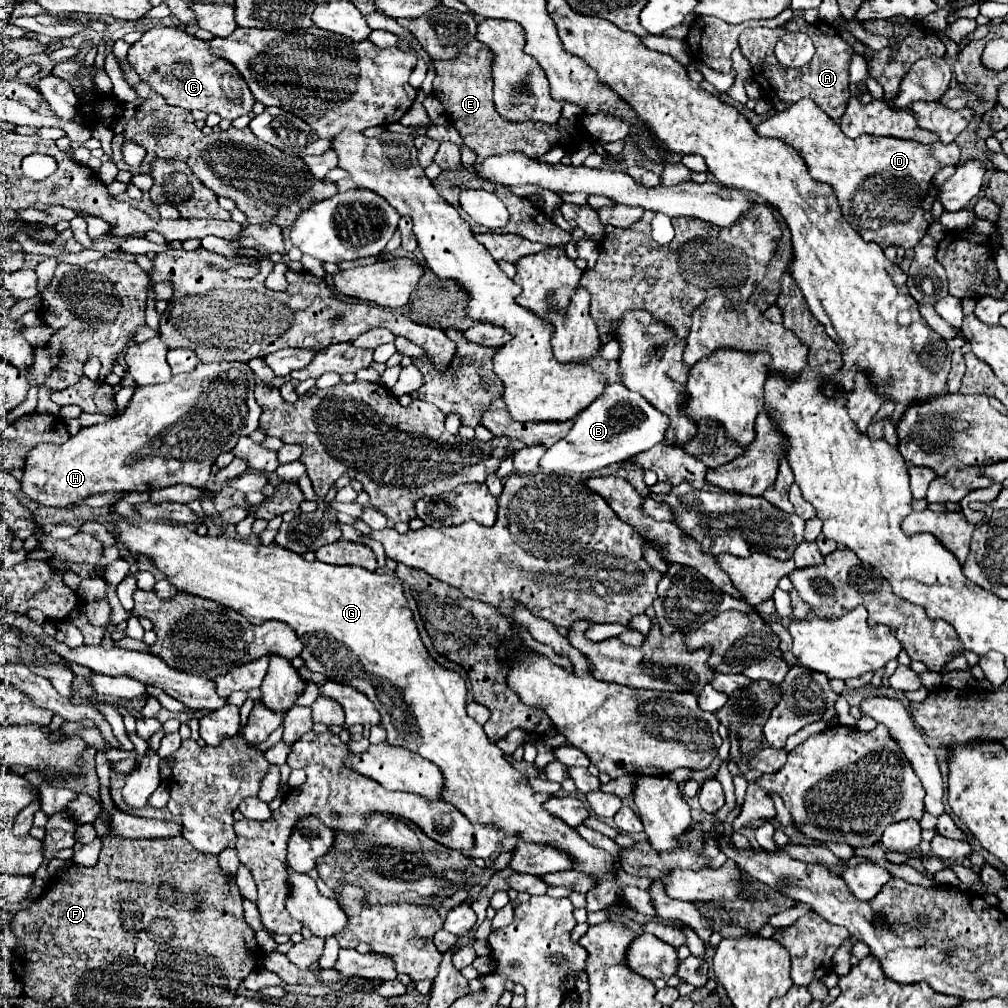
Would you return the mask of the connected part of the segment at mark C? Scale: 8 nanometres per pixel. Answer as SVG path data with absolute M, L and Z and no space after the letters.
M152 27L140 41L136 41L128 51L128 63L136 69L140 79L152 87L158 95L166 99L168 105L182 109L200 109L204 113L218 113L222 119L236 119L248 115L254 105L254 97L244 83L244 77L230 67L226 59L212 55L208 41L188 35L174 27Z

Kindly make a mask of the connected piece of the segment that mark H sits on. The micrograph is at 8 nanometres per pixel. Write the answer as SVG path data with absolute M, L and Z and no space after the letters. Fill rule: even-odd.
M230 361L230 363L198 363L194 371L190 373L180 373L180 375L174 375L172 381L168 383L160 383L160 385L146 385L146 387L136 387L132 399L130 399L130 405L116 417L108 419L106 423L102 425L92 425L92 427L82 427L74 437L70 437L66 443L62 445L52 445L52 443L42 443L42 445L36 445L28 459L26 459L26 467L24 467L24 477L22 477L22 489L24 493L28 493L30 499L34 499L36 503L40 505L48 505L48 507L70 507L70 505L80 505L84 503L84 499L96 495L96 493L106 493L106 491L120 491L120 493L132 493L132 491L156 491L156 489L162 489L162 487L170 487L170 485L192 485L196 489L206 489L208 481L210 481L210 475L212 475L212 465L216 461L216 457L220 453L226 453L226 451L232 451L238 443L238 439L242 435L250 435L252 431L258 429L258 419L262 415L262 409L260 405L256 403L254 399L254 389L256 389L256 379L254 381L248 381L248 379L236 379L232 381L228 377L228 371L248 371L252 377L254 377L254 371L250 367L244 367L244 363L240 361Z

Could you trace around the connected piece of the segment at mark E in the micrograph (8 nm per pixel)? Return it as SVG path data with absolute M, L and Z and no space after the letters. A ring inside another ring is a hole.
M476 39L468 43L456 59L446 63L440 73L448 75L450 81L438 81L434 95L444 105L450 123L458 129L464 143L472 147L478 157L488 157L504 151L522 151L538 159L554 147L554 141L558 147L568 149L568 137L578 139L578 127L568 123L568 129L564 129L566 121L556 123L556 129L562 127L562 131L554 131L554 125L550 123L532 123L532 119L526 119L524 123L506 123L506 119L500 119L492 103L492 51L488 51L484 43Z

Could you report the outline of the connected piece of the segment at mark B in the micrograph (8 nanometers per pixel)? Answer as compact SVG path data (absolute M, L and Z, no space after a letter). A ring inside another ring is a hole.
M622 383L606 385L604 395L590 403L580 415L576 415L572 431L558 443L554 443L546 455L540 459L544 473L570 471L570 473L590 473L612 463L622 463L632 459L642 451L648 451L656 443L664 441L664 431L668 427L668 417L660 411L644 411L644 401L634 399L636 393L628 391Z

